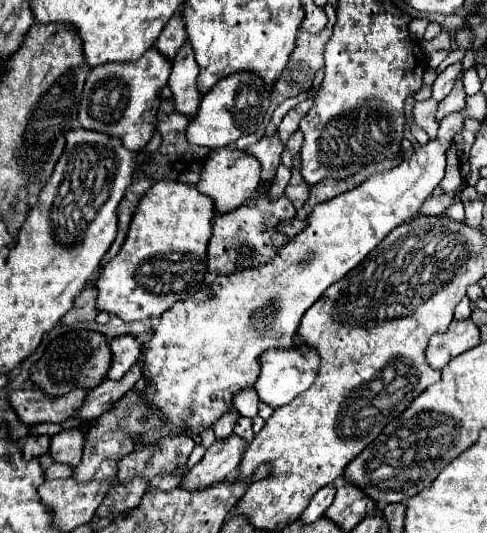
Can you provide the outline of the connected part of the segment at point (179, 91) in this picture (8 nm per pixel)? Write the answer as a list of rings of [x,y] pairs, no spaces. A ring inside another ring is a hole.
[[[186,40],[172,60],[172,74],[170,74],[168,86],[174,94],[176,110],[182,114],[188,114],[190,118],[194,118],[200,104],[200,96],[202,96],[196,86],[198,72],[200,68],[194,62],[194,50],[190,42]]]

